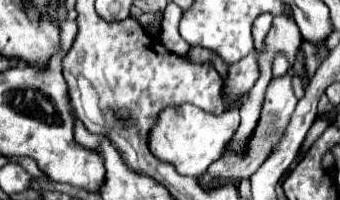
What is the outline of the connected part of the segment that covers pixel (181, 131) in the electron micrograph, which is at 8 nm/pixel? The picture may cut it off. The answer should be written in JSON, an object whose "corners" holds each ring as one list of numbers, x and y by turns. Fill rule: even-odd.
{"corners":[[185,103,179,107,169,107,165,109,165,113,159,115,159,121,149,137,149,149,157,159,171,163,181,175,197,177,209,169,209,163,221,157,221,151,225,151,225,143,231,141,237,127,239,109,229,109,221,115,211,115,195,105]]}

